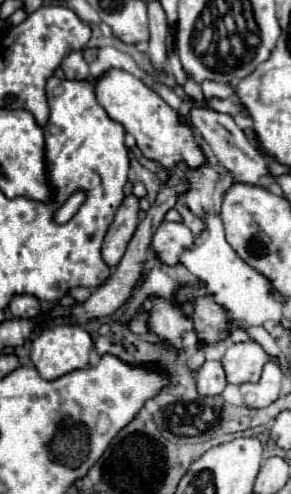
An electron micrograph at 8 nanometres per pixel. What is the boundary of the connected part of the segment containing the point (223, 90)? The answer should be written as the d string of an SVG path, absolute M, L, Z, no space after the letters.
M204 81L202 91L206 99L236 99L236 89L232 85L220 85L216 81Z

